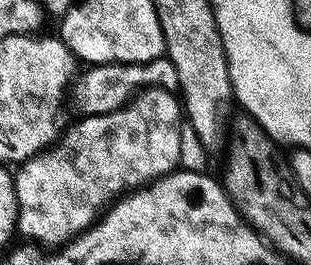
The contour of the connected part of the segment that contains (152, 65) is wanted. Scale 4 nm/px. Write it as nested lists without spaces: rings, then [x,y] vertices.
[[[167,55],[141,64],[93,64],[83,70],[85,72],[81,71],[70,85],[70,104],[72,100],[81,117],[110,114],[128,103],[141,88],[162,87],[176,92],[180,87],[178,70],[174,70],[174,62],[170,62]]]

